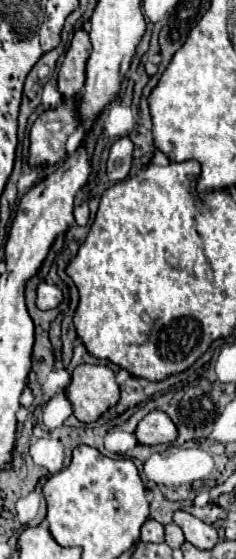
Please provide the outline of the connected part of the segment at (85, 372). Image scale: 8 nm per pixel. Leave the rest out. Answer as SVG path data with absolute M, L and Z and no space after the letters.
M104 364L76 366L66 394L72 402L74 416L80 422L94 422L102 412L116 406L120 400L120 388L114 372Z

